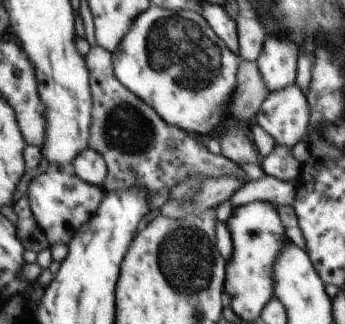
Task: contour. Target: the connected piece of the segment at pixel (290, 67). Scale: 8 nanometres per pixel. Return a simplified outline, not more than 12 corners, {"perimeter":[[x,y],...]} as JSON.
{"perimeter":[[265,37],[256,63],[269,93],[296,82],[298,44]]}

